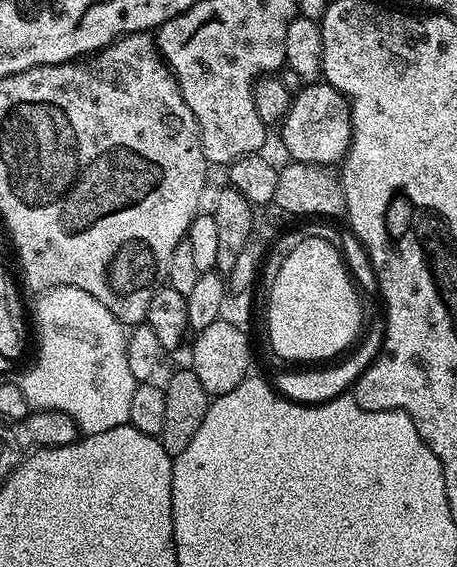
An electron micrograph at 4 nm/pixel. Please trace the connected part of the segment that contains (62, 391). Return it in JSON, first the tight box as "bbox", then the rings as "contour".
{"bbox":[19,286,138,435],"contour":[[[55,286],[44,291],[37,302],[37,359],[33,367],[19,378],[27,404],[33,410],[58,410],[76,424],[82,435],[107,432],[129,421],[131,392],[138,381],[131,374],[127,360],[126,327],[95,296],[74,286]]]}

